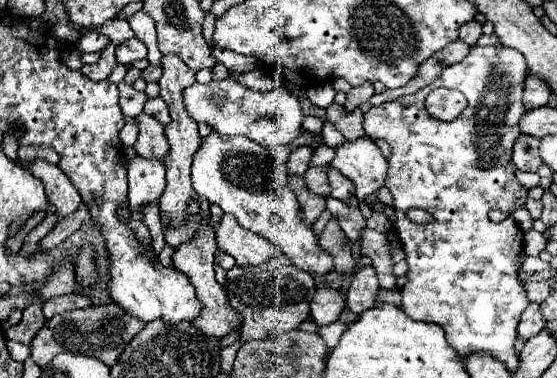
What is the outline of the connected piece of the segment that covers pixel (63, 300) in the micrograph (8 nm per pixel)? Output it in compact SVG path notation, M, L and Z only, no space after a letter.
M63 294L63 296L57 296L57 298L51 298L43 304L43 314L45 318L51 318L55 314L61 314L61 312L67 312L67 310L73 310L73 308L87 308L91 306L91 298L85 296L85 294Z

